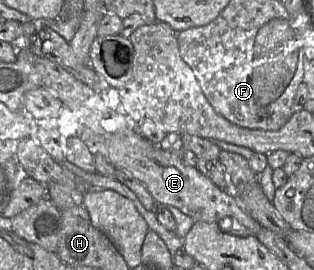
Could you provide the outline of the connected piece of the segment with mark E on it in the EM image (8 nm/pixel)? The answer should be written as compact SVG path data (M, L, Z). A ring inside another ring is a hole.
M121 110L110 112L101 120L96 116L87 116L83 126L80 139L90 147L93 155L100 152L115 167L131 173L146 187L157 204L175 206L195 222L215 222L223 232L239 237L256 236L263 228L241 207L231 191L217 186L197 169L191 151L185 150L179 156L152 143L135 130L135 125Z

